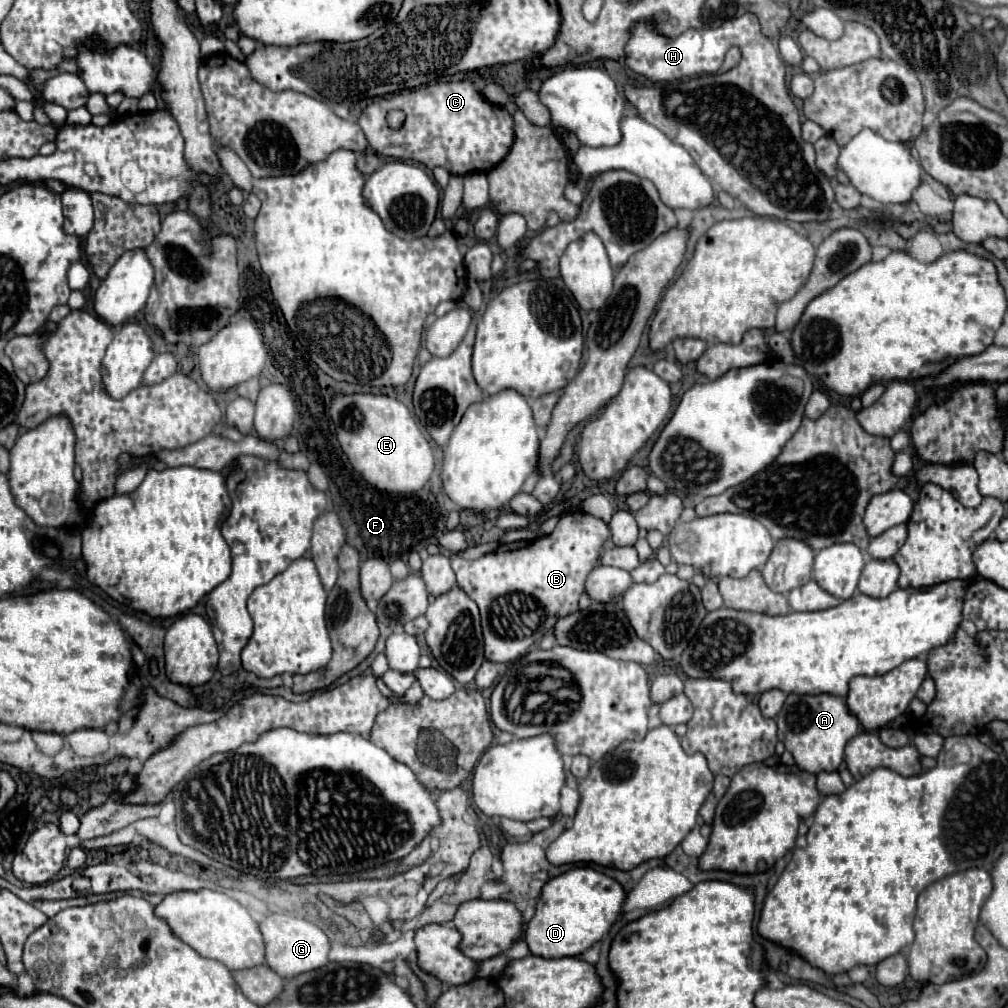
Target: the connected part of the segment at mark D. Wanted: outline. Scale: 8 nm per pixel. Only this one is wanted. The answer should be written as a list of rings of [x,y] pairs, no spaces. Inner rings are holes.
[[[573,868],[551,878],[537,898],[535,916],[525,926],[525,942],[529,952],[541,958],[579,956],[609,932],[621,914],[625,892],[613,878],[593,868]]]

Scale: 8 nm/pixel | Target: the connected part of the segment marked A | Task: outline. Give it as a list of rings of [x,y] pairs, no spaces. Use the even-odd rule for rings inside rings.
[[[789,694],[779,716],[777,716],[777,736],[785,748],[793,754],[795,764],[811,774],[835,772],[843,762],[843,752],[847,742],[859,732],[859,720],[849,714],[845,702],[831,694],[817,696],[797,696]]]

